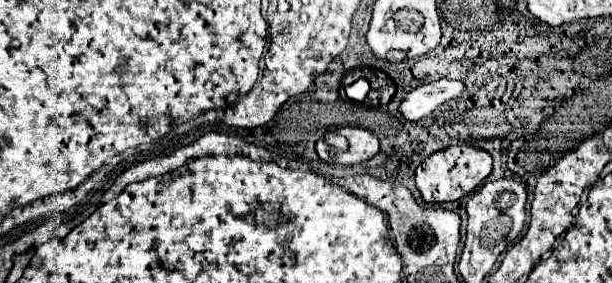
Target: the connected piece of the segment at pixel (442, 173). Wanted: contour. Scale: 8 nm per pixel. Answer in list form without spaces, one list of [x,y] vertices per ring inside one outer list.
[[[456,145],[442,151],[432,153],[428,159],[424,159],[416,169],[416,187],[422,193],[422,199],[430,205],[446,203],[446,201],[458,201],[464,195],[472,193],[490,173],[492,169],[492,157],[484,149]]]

